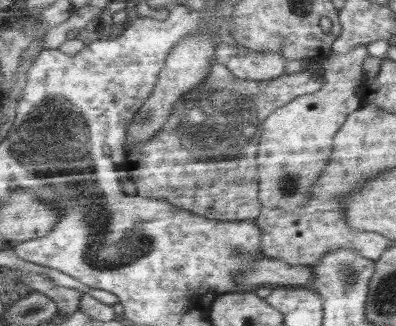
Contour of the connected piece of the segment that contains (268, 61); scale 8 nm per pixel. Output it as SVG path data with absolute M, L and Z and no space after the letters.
M270 51L239 53L227 63L228 70L238 78L252 81L271 80L285 73L286 57Z

